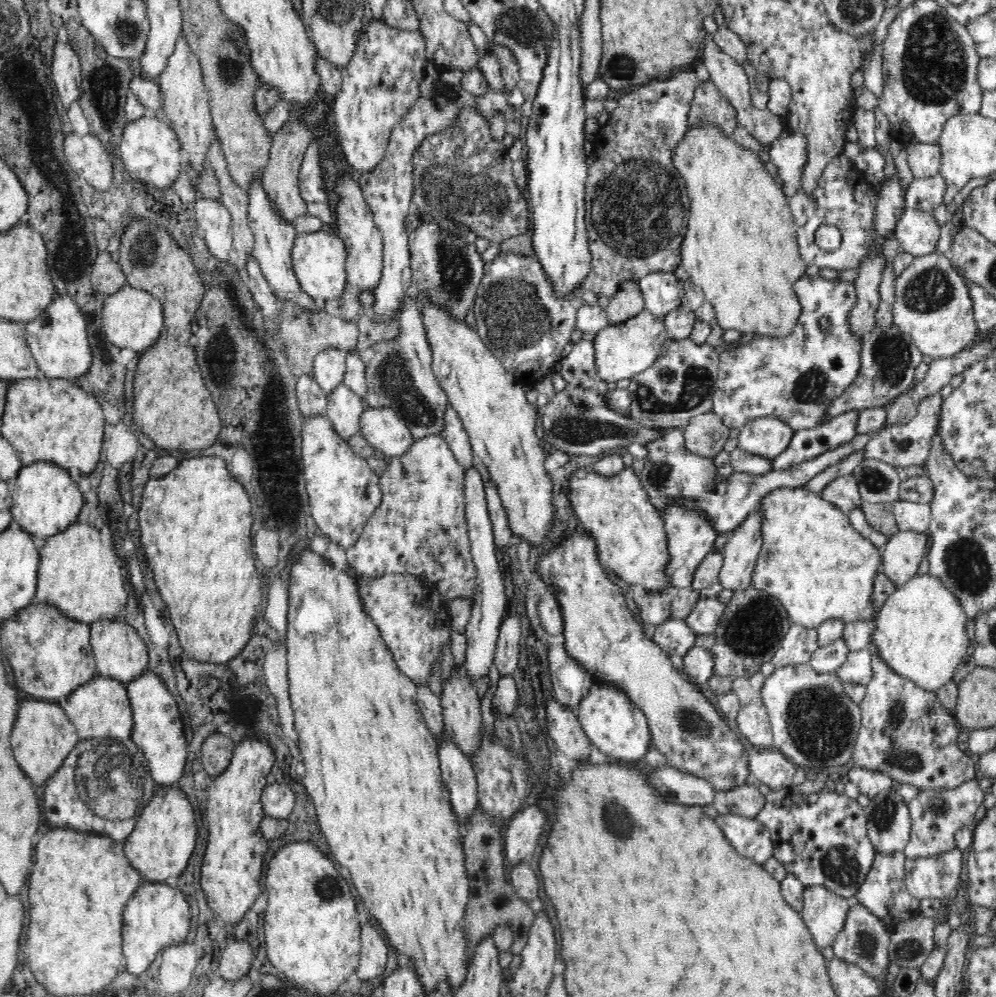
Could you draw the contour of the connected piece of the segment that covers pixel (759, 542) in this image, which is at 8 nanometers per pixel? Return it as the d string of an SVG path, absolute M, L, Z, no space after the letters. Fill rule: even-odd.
M757 507L756 512L752 512L740 528L729 536L722 551L724 560L719 572L722 588L741 592L752 587L751 576L763 545L761 526L762 515Z

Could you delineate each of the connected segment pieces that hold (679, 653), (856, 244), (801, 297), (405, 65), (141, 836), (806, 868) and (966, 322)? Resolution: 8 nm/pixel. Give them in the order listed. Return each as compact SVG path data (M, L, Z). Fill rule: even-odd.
M669 619L656 625L651 639L666 651L669 659L674 660L674 666L680 670L682 656L694 646L696 637L697 634L686 625L685 620Z
M841 153L828 161L814 189L808 192L800 186L794 196L788 198L791 213L797 225L797 245L801 259L807 265L832 268L838 272L848 268L858 269L866 256L882 249L877 248L878 232L877 228L874 228L877 198L878 194L871 193L864 173L855 166L850 157ZM822 224L836 226L841 232L841 244L838 249L825 251L814 243L814 232Z
M804 275L794 284L794 293L801 304L799 317L790 333L784 336L762 335L750 344L724 349L719 354L717 387L713 394L712 412L722 417L728 428L742 428L758 417L778 417L795 430L816 428L826 418L828 406L844 394L861 372L862 343L850 328L850 310L857 304L854 283L826 280L820 275Z
M367 20L354 57L341 72L341 90L333 98L334 120L340 148L354 171L361 174L371 171L381 161L386 154L392 129L413 102L420 97L419 83L425 76L424 64L427 62L425 48L426 41L419 31L404 31L382 21Z
M159 785L153 800L142 810L136 828L123 841L123 851L144 882L164 883L168 878L178 878L186 870L196 846L196 834L196 818L186 791L177 785Z
M824 787L810 794L787 794L776 802L768 799L755 818L770 831L773 856L805 887L820 885L854 899L875 859L867 836L866 811L856 799Z
M934 252L914 257L911 264L896 276L895 287L893 323L912 336L922 354L932 359L953 357L976 338L978 327L970 299L971 290L965 277L958 273L945 254Z

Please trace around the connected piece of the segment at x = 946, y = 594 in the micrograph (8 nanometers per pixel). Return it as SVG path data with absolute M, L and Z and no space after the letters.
M925 573L921 576L916 575L906 584L902 584L882 604L880 615L876 620L874 632L870 634L874 647L876 647L876 653L894 671L900 673L902 677L910 679L924 690L936 693L939 688L942 688L953 678L956 667L967 654L966 648L968 648L969 639L966 627L969 618L967 618L966 611L962 609L958 597L946 587L946 584L942 583L942 579L938 576Z

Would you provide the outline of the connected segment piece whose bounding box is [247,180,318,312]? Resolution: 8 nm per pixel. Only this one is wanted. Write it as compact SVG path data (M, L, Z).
M254 180L250 191L247 193L249 210L248 220L250 221L250 228L254 235L254 250L253 256L257 259L262 274L271 286L275 295L281 300L291 300L295 306L303 308L307 312L316 312L318 306L314 303L314 300L306 293L302 291L300 287L300 281L294 273L294 267L292 266L292 248L294 240L296 240L296 231L294 231L294 223L286 223L273 210L265 190L263 190L263 183L261 180Z

